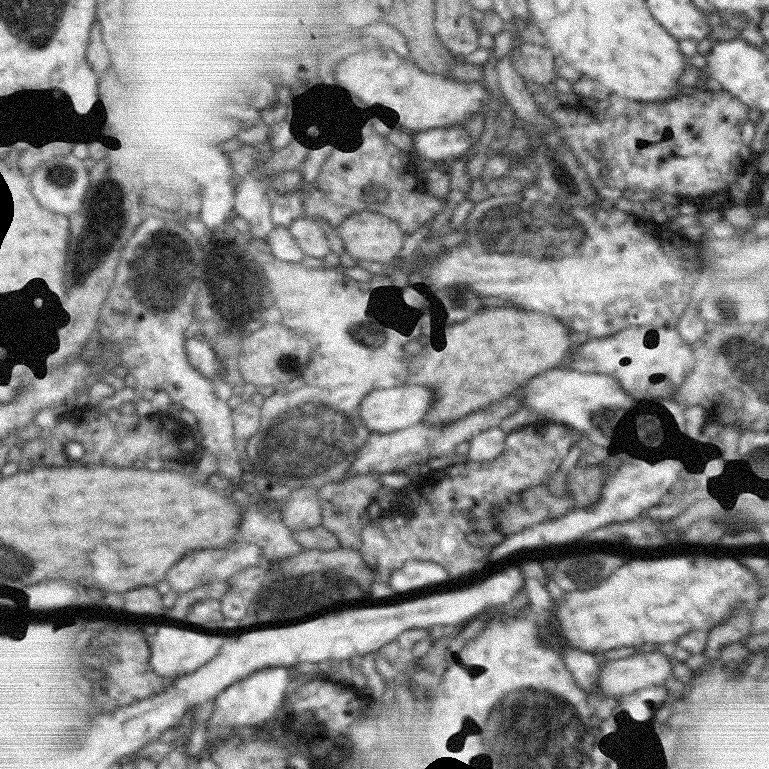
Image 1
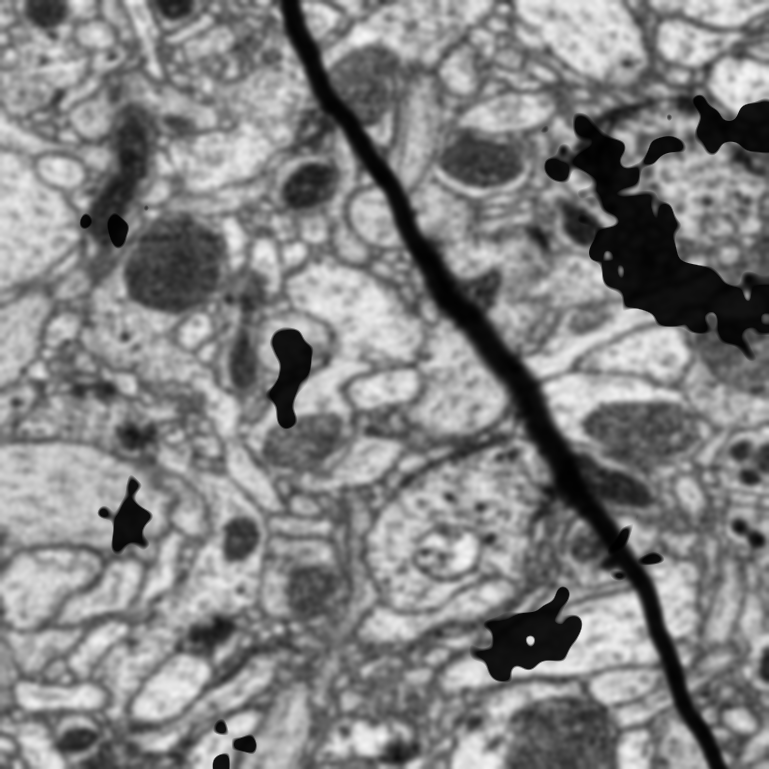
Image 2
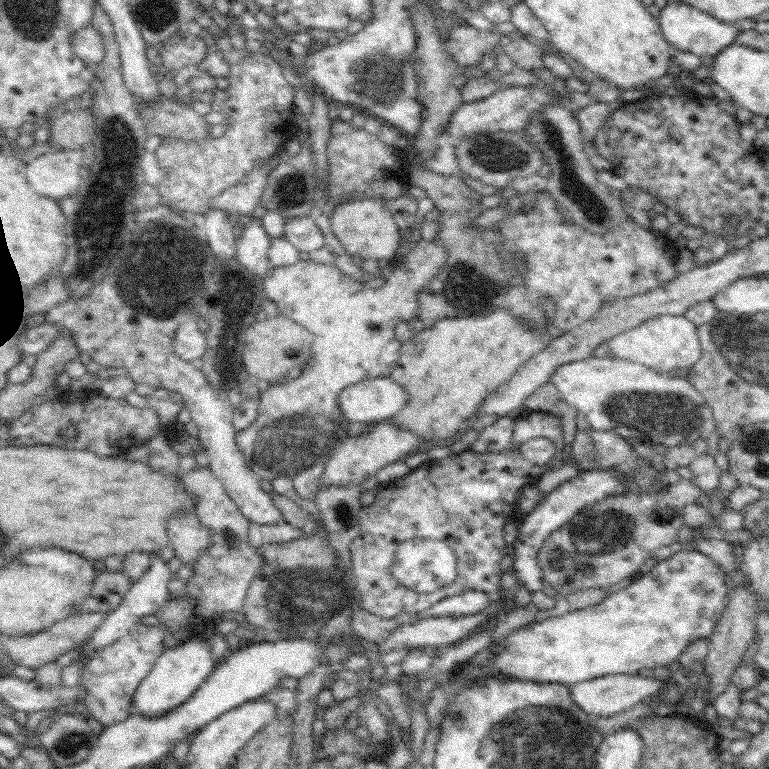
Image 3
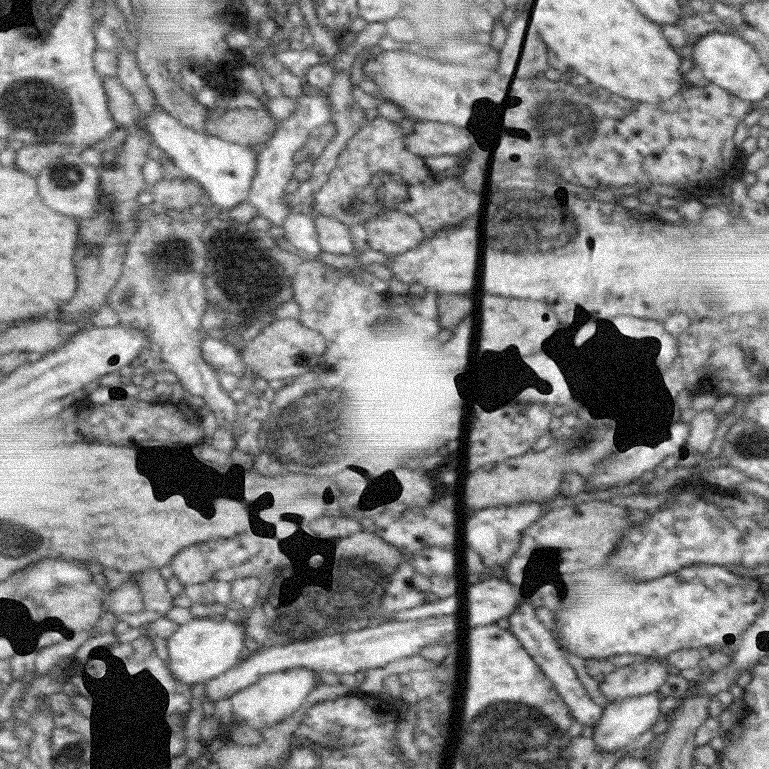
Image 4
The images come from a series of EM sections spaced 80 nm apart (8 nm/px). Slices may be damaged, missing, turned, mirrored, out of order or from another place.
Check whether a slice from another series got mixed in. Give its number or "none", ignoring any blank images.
none

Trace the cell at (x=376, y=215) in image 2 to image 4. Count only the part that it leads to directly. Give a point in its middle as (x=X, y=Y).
(x=392, y=233)

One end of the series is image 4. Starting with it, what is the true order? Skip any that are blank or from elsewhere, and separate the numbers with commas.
4, 1, 3, 2

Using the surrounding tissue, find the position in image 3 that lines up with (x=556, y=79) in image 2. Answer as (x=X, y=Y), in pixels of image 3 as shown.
(x=569, y=72)

